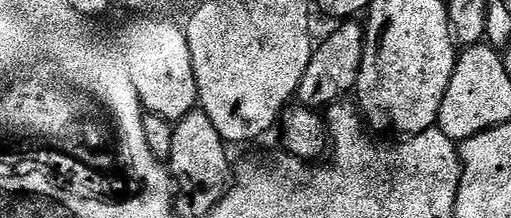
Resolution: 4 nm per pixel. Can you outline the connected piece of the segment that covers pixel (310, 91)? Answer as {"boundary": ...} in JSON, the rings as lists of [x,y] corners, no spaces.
{"boundary":[[[360,22],[341,23],[321,44],[319,41],[313,47],[310,66],[306,66],[306,74],[302,74],[302,82],[295,95],[295,99],[301,105],[310,109],[324,110],[355,93],[358,70],[362,70],[364,34],[366,31],[363,23],[356,23]]]}

